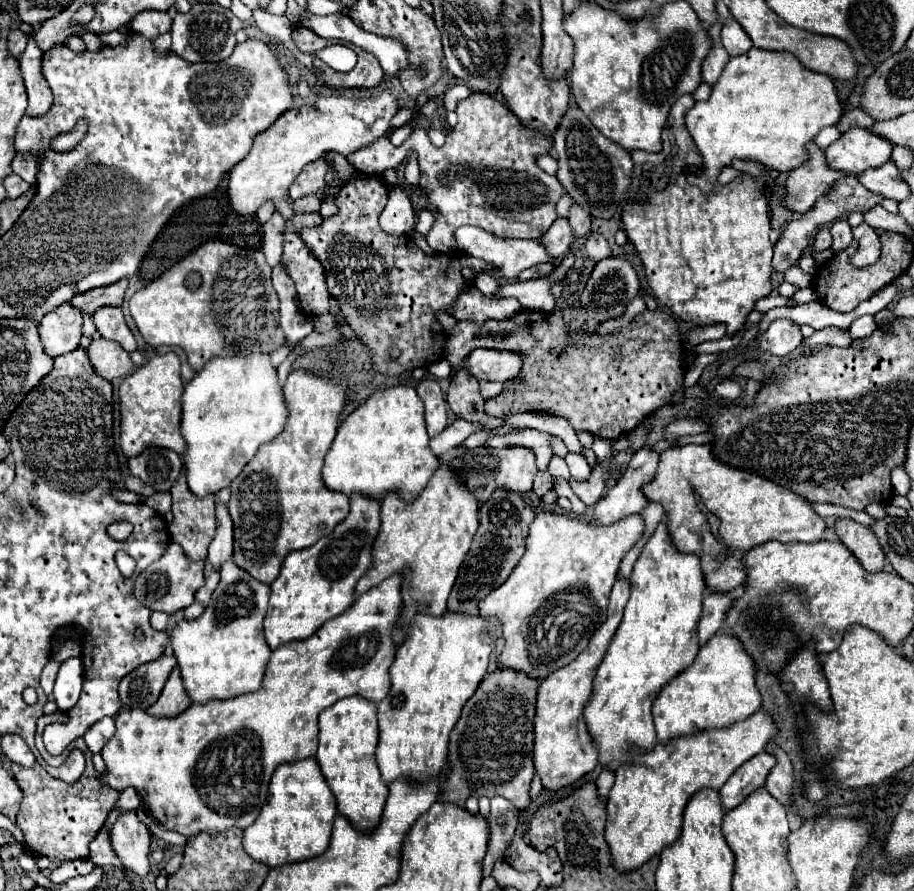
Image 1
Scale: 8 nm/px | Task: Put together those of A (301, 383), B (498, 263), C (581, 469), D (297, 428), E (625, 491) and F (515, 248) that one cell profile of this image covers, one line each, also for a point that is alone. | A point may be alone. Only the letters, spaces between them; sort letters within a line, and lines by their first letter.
A D
B F
C
E

